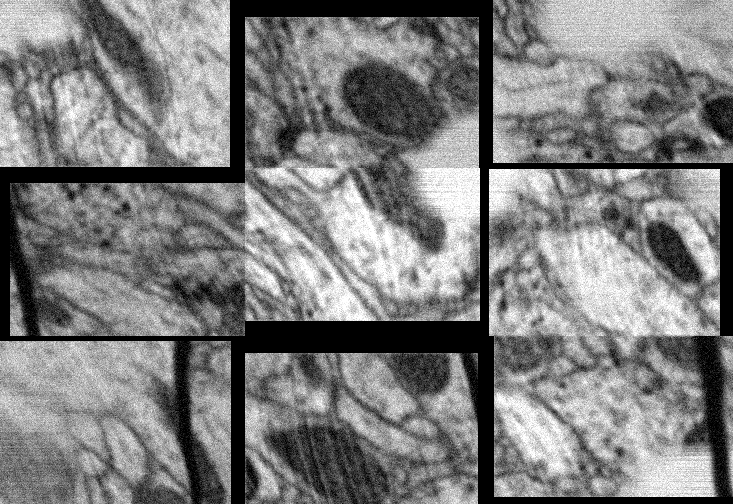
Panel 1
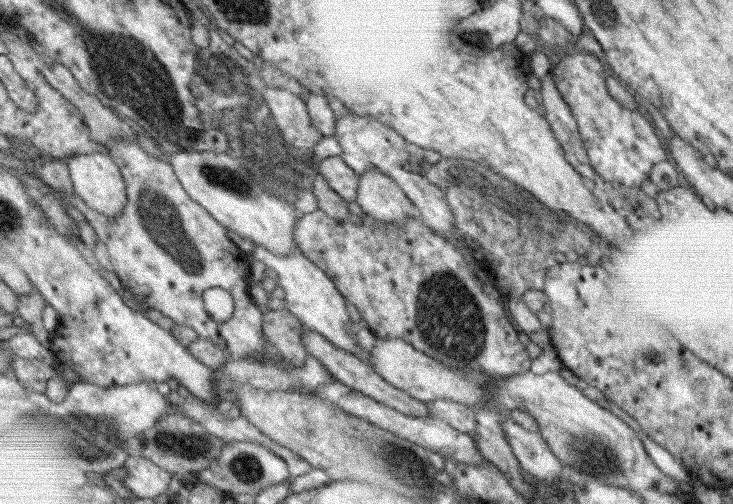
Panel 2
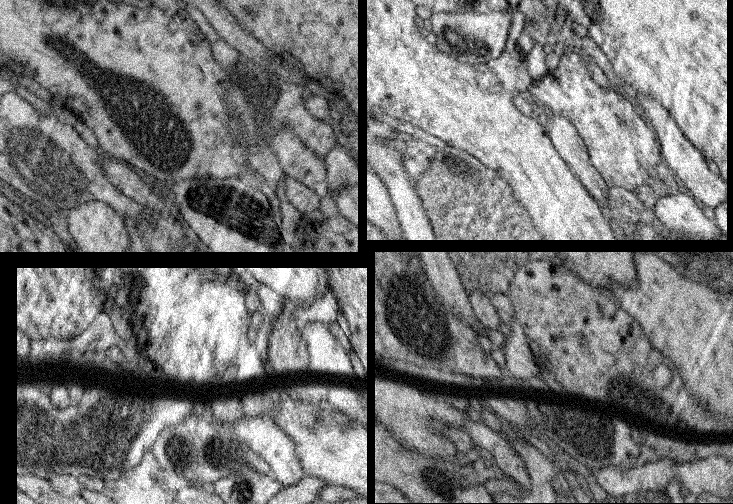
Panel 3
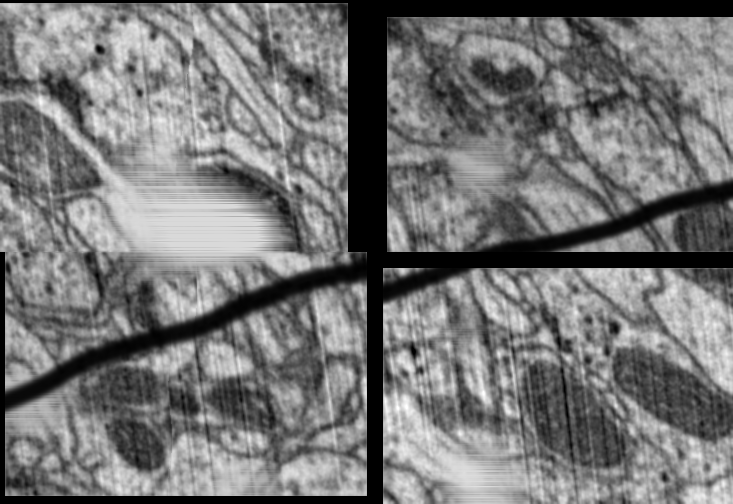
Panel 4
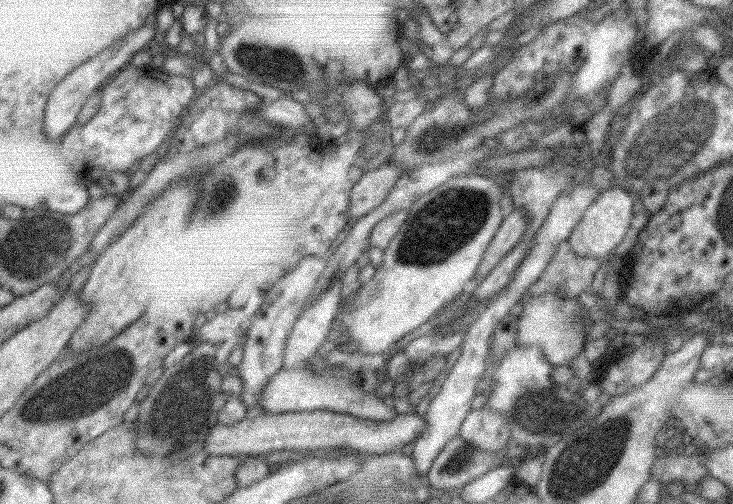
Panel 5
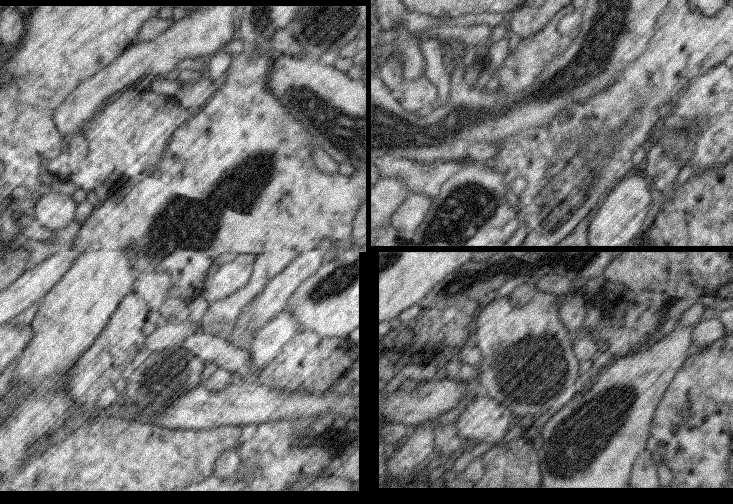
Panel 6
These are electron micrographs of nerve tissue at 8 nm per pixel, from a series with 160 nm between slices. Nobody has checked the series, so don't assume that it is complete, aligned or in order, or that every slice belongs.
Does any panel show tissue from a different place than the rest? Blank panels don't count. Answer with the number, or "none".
none

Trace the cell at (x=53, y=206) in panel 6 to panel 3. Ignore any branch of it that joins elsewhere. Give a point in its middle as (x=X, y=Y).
(x=680, y=213)

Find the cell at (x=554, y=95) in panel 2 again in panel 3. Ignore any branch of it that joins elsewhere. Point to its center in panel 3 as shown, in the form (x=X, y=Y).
(x=568, y=143)

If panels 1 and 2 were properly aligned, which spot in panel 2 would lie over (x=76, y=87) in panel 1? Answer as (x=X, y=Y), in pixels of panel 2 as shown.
(x=576, y=71)

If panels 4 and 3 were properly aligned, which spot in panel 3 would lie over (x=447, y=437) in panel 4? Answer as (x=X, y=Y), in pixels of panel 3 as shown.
(x=449, y=411)

